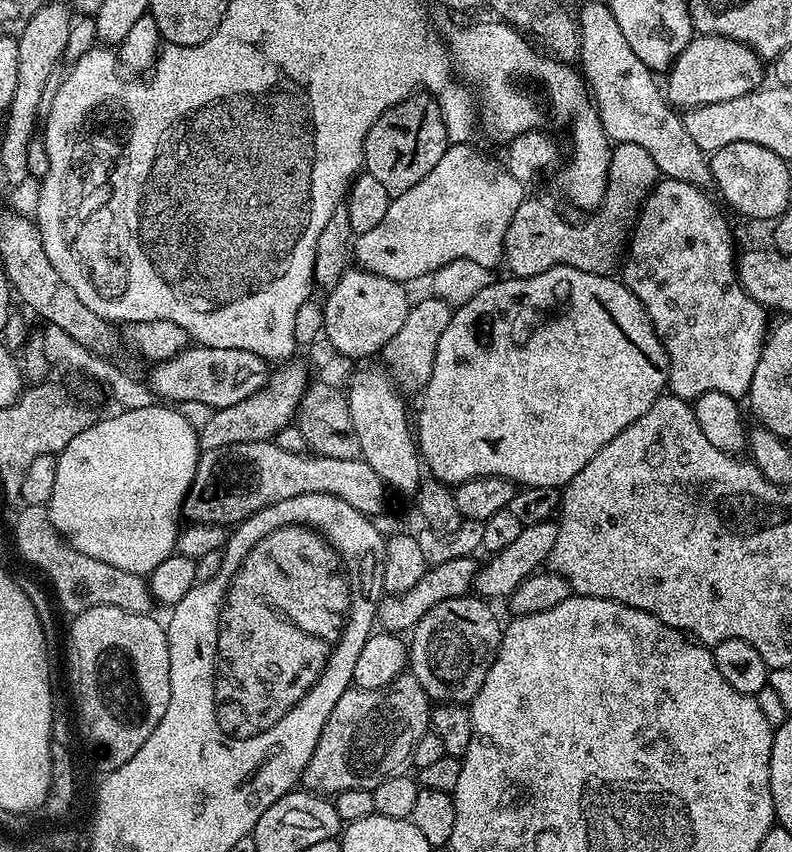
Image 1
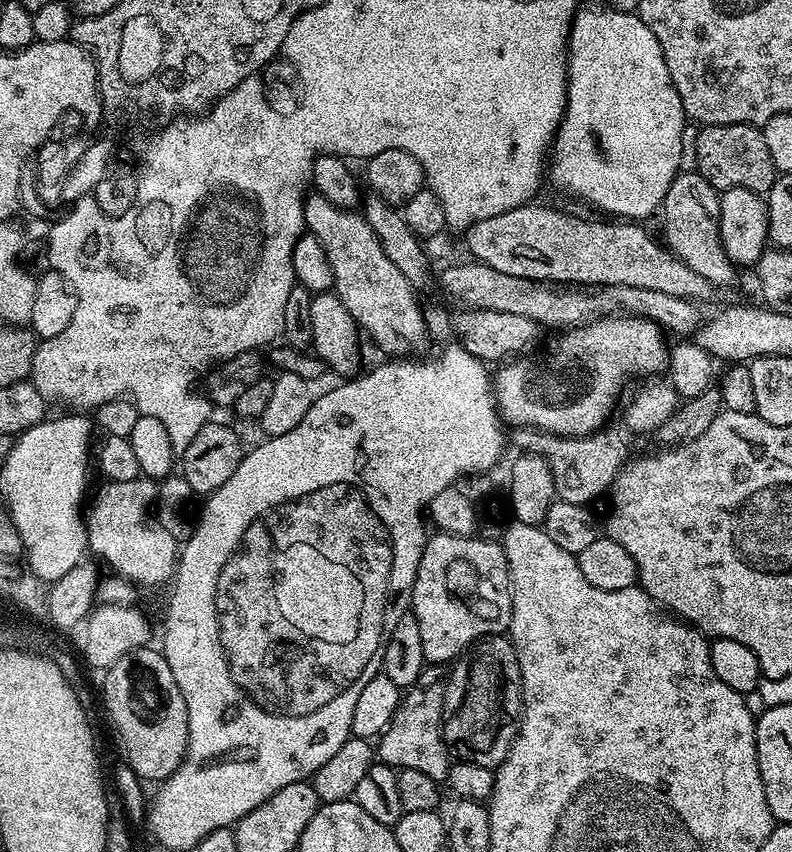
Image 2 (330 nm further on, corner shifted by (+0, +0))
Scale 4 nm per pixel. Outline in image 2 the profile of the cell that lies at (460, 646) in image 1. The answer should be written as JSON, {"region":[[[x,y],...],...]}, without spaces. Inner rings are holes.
{"region":[[[507,635],[486,636],[476,641],[471,648],[460,653],[451,665],[452,673],[444,690],[444,744],[456,760],[474,762],[478,766],[497,769],[508,757],[512,742],[518,735],[520,713],[524,710],[524,691],[520,685],[520,667],[516,651]]]}

